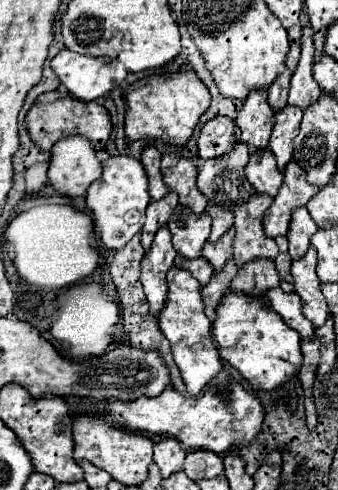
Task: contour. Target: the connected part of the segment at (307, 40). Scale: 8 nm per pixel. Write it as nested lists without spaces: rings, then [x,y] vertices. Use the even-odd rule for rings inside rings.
[[[305,24],[301,60],[297,64],[297,70],[293,72],[291,90],[289,90],[289,104],[299,106],[301,110],[307,110],[321,96],[321,88],[313,78],[313,38],[311,36],[313,36],[313,30],[309,28],[309,24]]]

